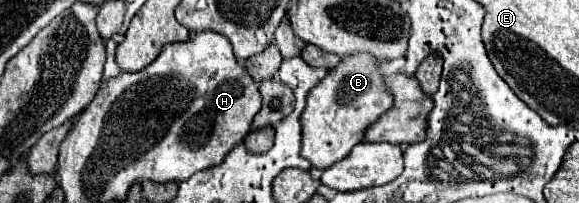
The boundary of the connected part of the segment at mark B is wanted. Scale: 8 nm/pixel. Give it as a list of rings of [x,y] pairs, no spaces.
[[[350,54],[310,90],[302,112],[302,158],[312,166],[326,170],[346,158],[350,150],[364,140],[366,128],[390,110],[392,94],[384,86],[384,76],[372,54]]]

